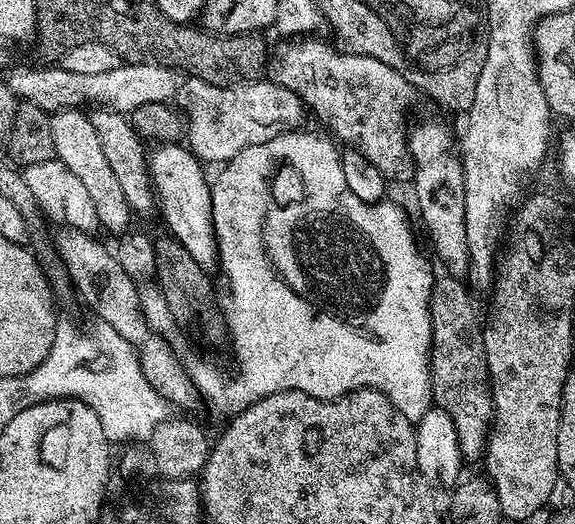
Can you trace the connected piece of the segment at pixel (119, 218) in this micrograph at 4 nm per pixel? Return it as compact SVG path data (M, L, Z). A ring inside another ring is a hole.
M59 109L56 112L52 113L50 115L50 130L52 131L52 137L53 137L53 146L55 150L56 159L61 160L65 163L65 166L69 167L69 170L72 171L73 174L77 175L77 178L80 179L80 181L83 183L85 190L88 191L89 198L93 201L94 210L97 211L98 220L100 222L100 225L105 229L107 228L109 231L108 233L116 234L120 233L122 231L123 225L121 223L124 222L125 219L131 216L131 211L128 205L124 202L124 194L121 191L121 186L118 185L117 178L114 178L113 176L113 170L109 169L109 164L107 163L105 159L105 154L101 151L101 142L98 141L96 128L93 126L90 117L84 112L82 113L80 109Z

